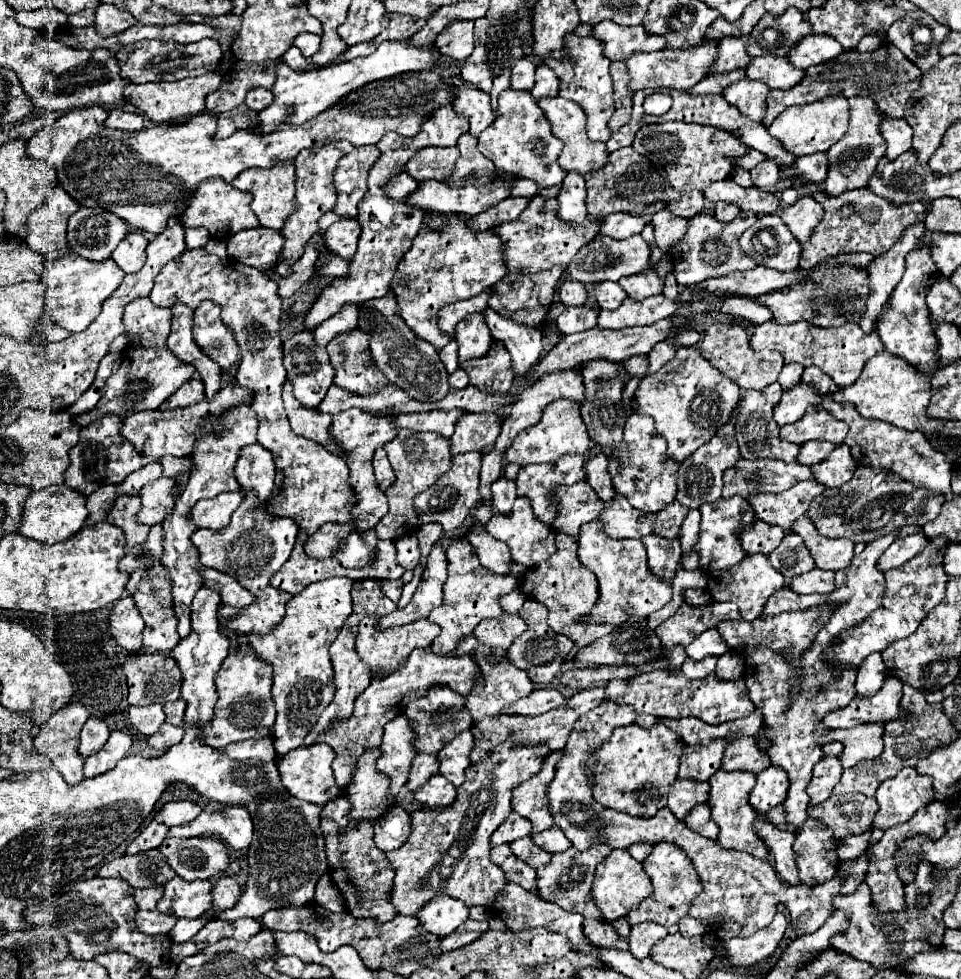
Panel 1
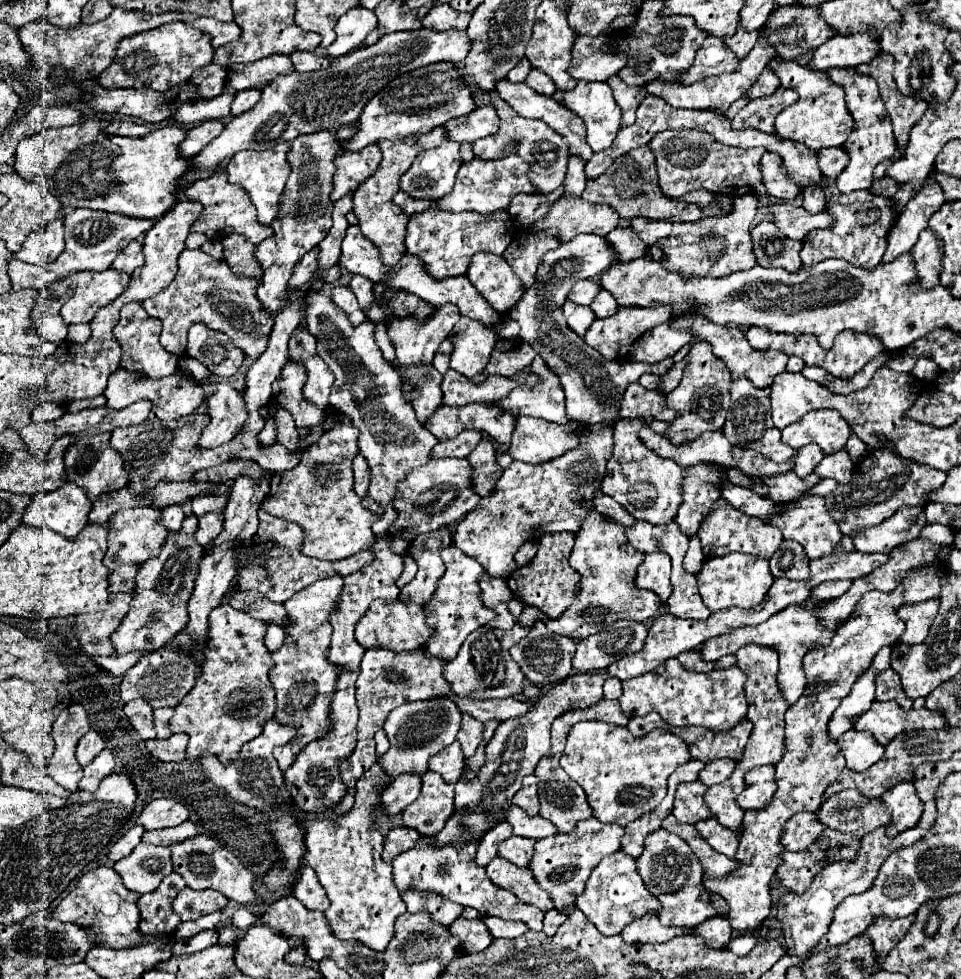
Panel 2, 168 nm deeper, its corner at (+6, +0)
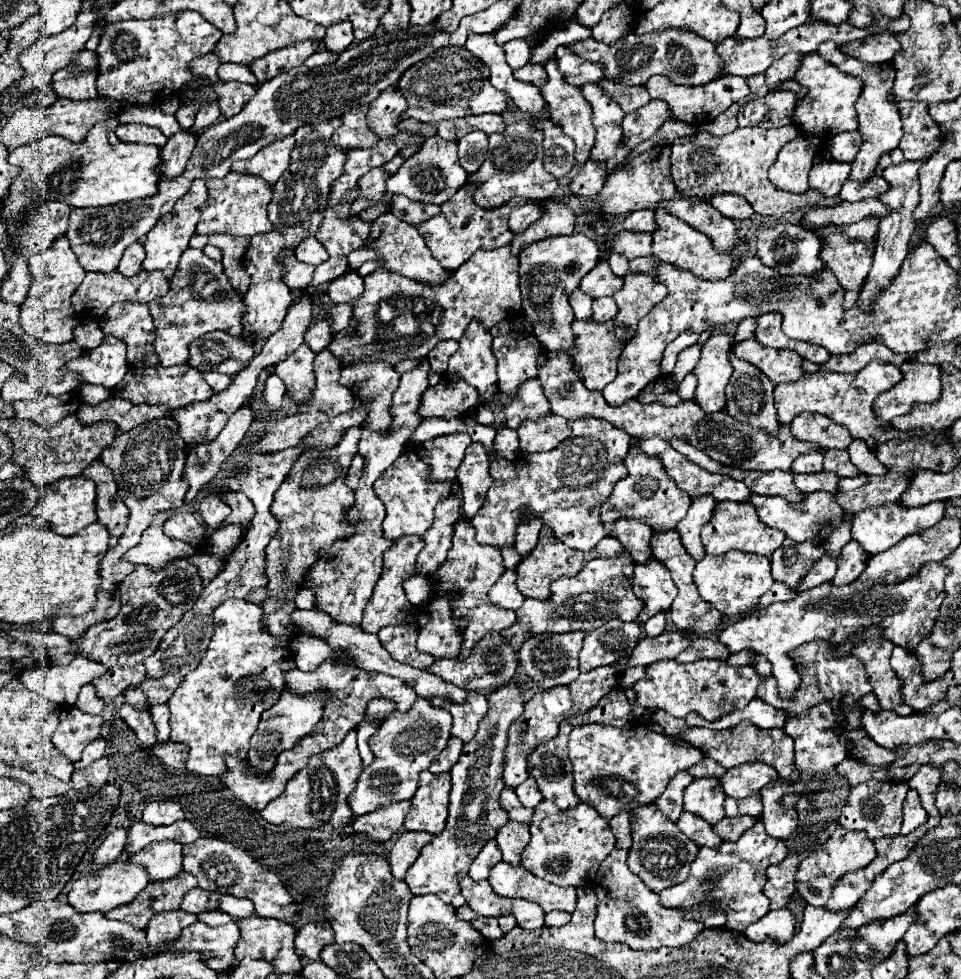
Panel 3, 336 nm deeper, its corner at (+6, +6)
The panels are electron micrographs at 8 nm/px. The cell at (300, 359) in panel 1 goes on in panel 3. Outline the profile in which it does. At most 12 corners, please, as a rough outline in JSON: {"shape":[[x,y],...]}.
{"shape":[[332,320],[314,322],[304,342],[312,352],[332,342]]}

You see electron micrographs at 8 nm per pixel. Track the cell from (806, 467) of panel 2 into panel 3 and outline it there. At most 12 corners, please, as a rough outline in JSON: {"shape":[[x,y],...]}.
{"shape":[[822,454],[796,458],[794,474],[822,472]]}

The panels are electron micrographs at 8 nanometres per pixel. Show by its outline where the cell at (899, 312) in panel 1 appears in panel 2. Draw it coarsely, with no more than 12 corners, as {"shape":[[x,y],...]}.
{"shape":[[922,230],[910,256],[920,288],[940,284],[944,248],[932,230]]}

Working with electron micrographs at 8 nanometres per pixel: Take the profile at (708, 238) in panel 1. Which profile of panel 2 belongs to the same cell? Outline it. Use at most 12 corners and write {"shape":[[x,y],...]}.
{"shape":[[758,196],[726,216],[678,222],[650,256],[682,278],[756,266]]}

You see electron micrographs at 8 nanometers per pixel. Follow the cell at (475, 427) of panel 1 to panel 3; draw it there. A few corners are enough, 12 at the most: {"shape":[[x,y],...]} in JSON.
{"shape":[[468,434],[440,436],[418,448],[430,482],[454,482]]}

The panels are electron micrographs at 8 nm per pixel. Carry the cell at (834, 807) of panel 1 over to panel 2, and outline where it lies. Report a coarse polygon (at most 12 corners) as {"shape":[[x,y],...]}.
{"shape":[[856,790],[826,798],[816,818],[856,838],[888,826],[880,800]]}

